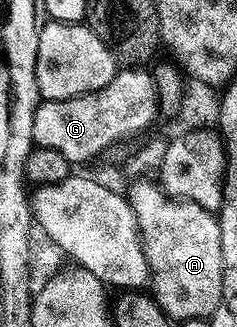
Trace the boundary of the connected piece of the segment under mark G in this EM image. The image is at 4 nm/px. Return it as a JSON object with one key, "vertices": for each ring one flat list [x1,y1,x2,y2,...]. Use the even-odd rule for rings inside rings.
{"vertices":[[122,68,115,74,112,80,108,80,108,84,104,88,100,88,96,92,90,92,84,96,76,96,72,100,42,100,39,101,36,108,36,116,32,120,32,136,34,137,33,145,35,147,42,147,44,149,51,149,55,152,60,152,60,155,64,156,66,161,71,164,77,164,77,162,90,162,97,154,105,152,109,146,114,146,117,142,122,142,125,138,130,138,133,134,138,134,141,130,146,130,154,122,154,117,159,117,160,107,158,104,158,93,156,92,156,84,154,83,154,75,149,69,146,68]]}

